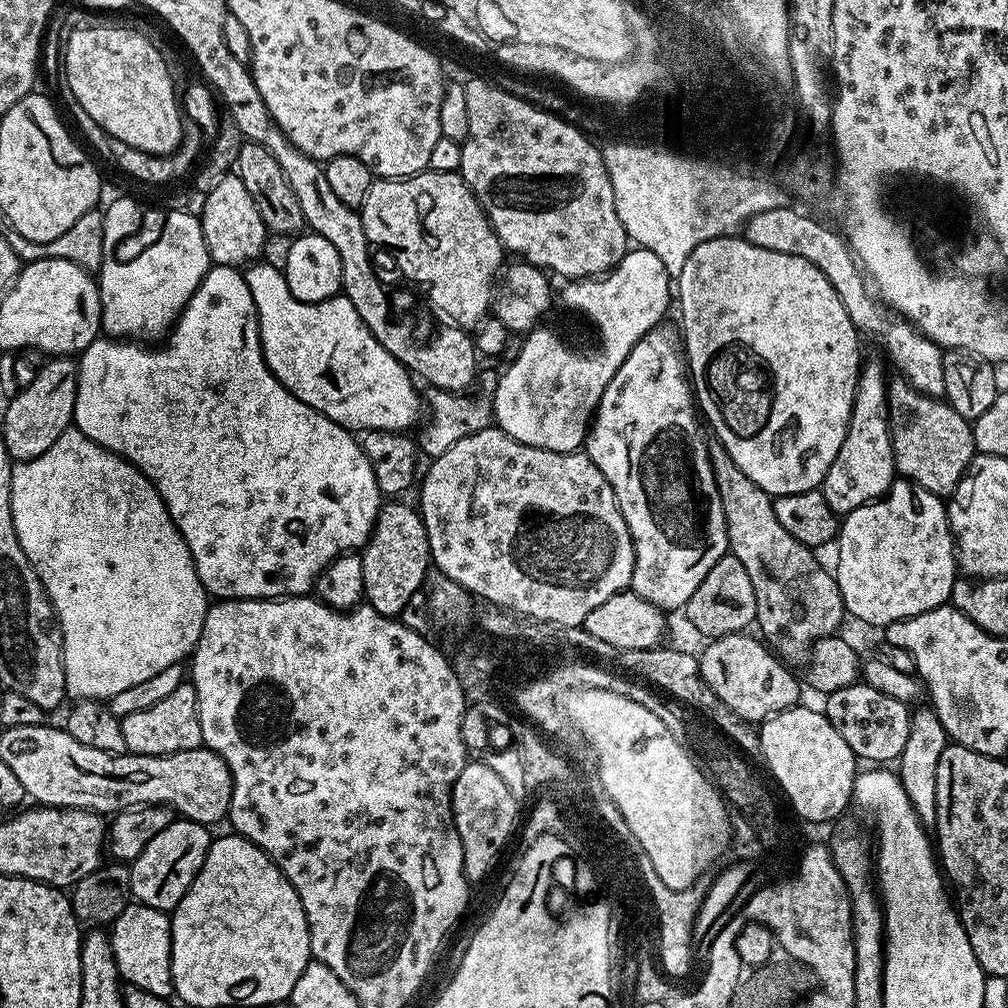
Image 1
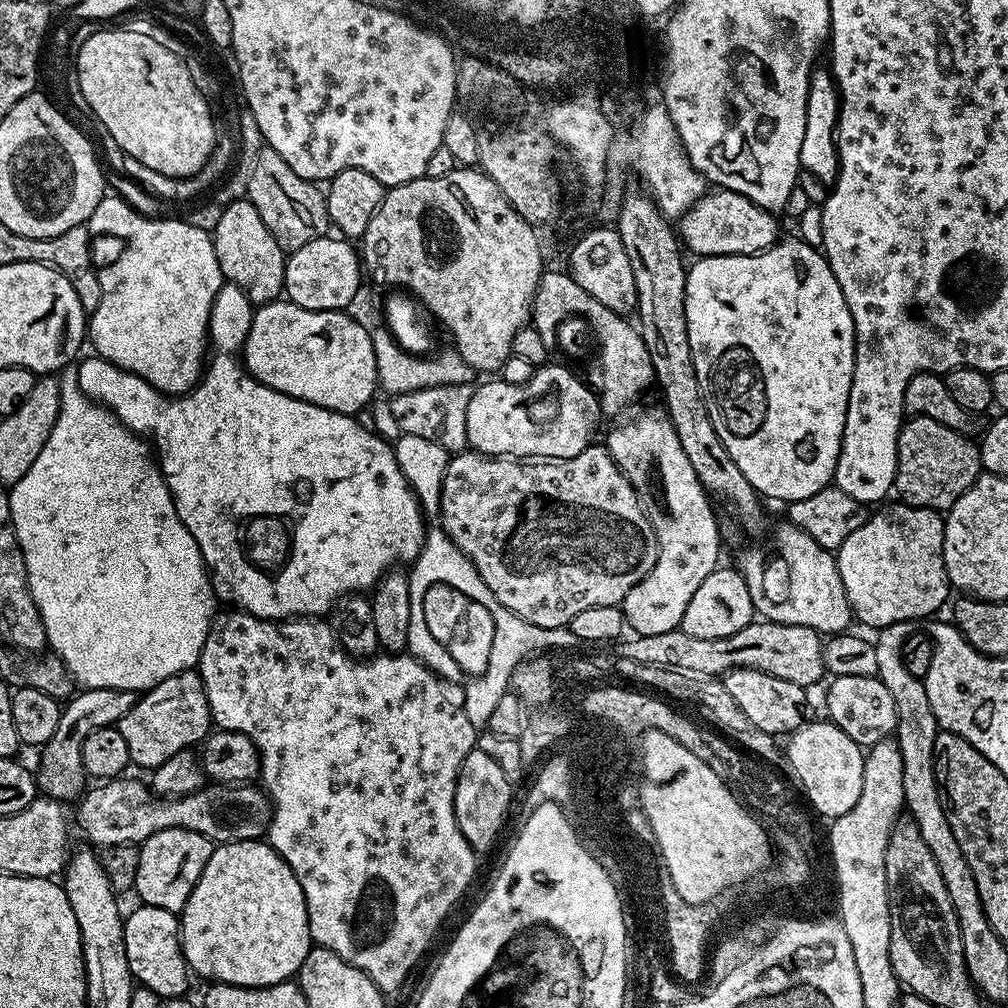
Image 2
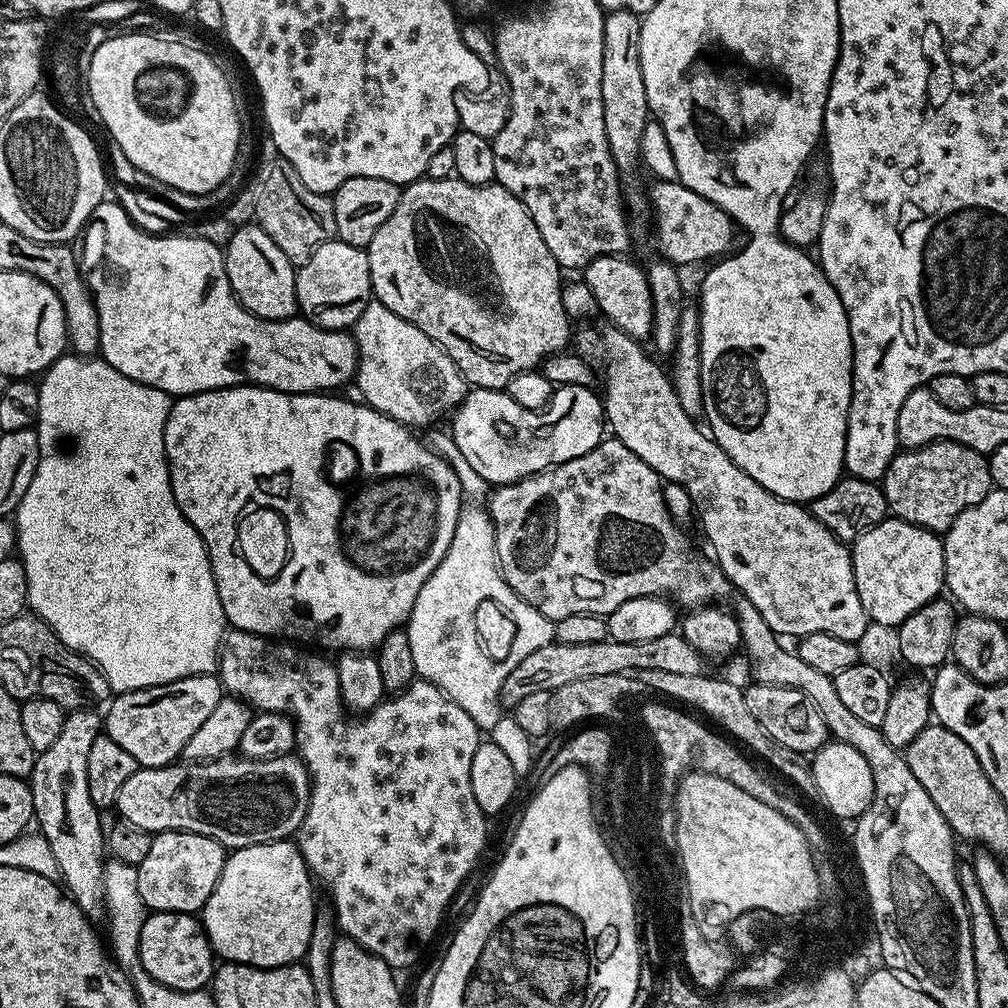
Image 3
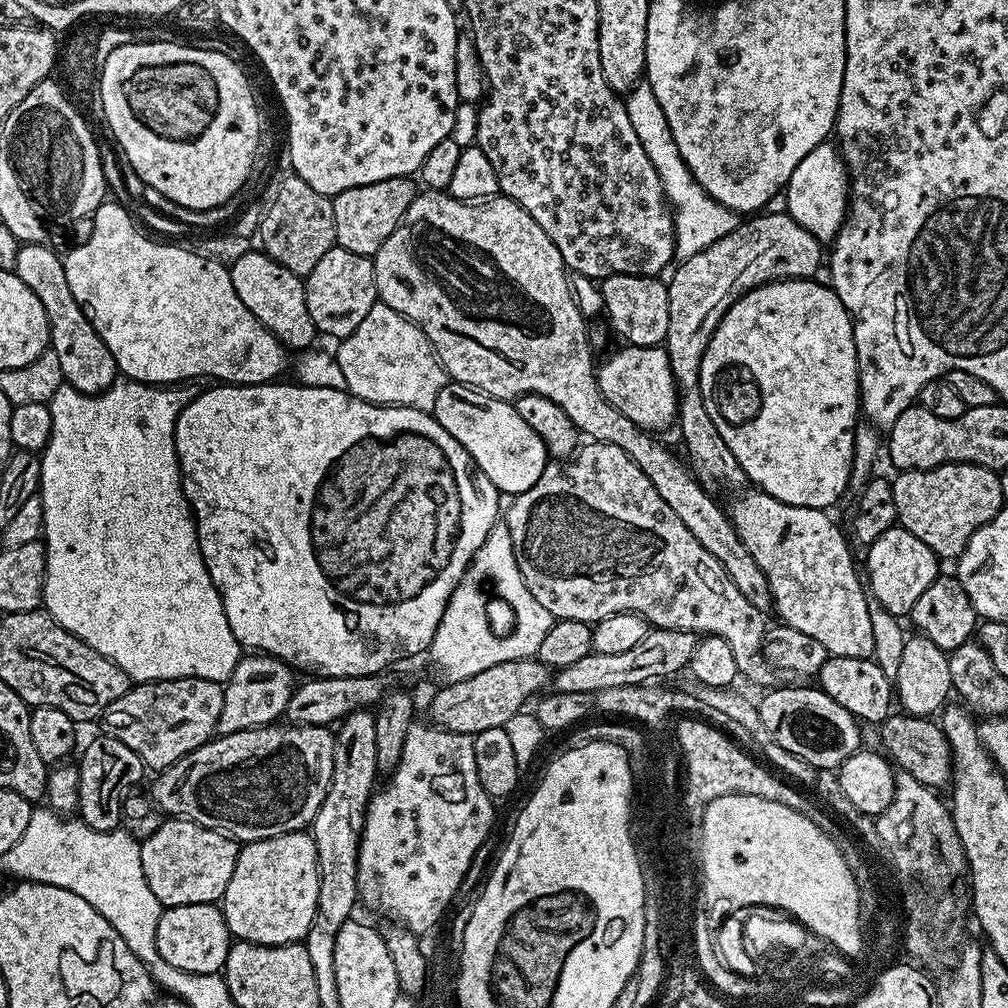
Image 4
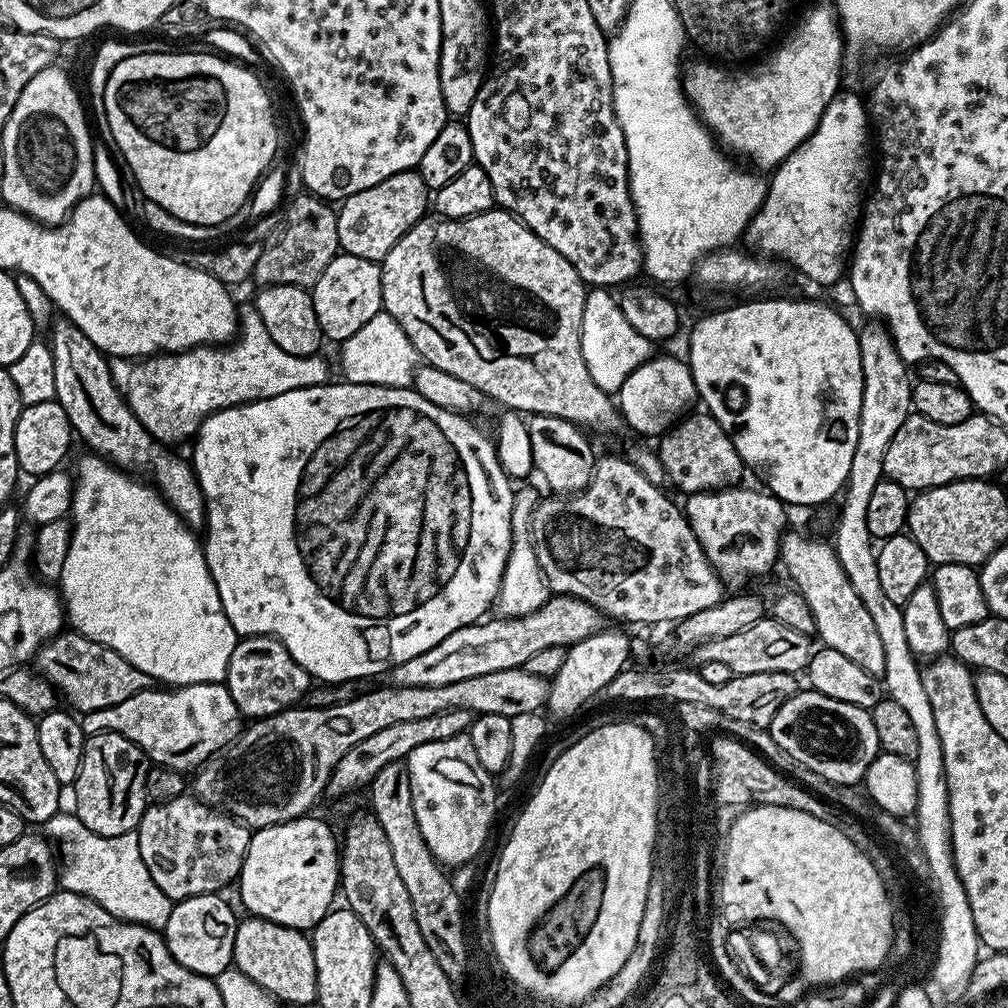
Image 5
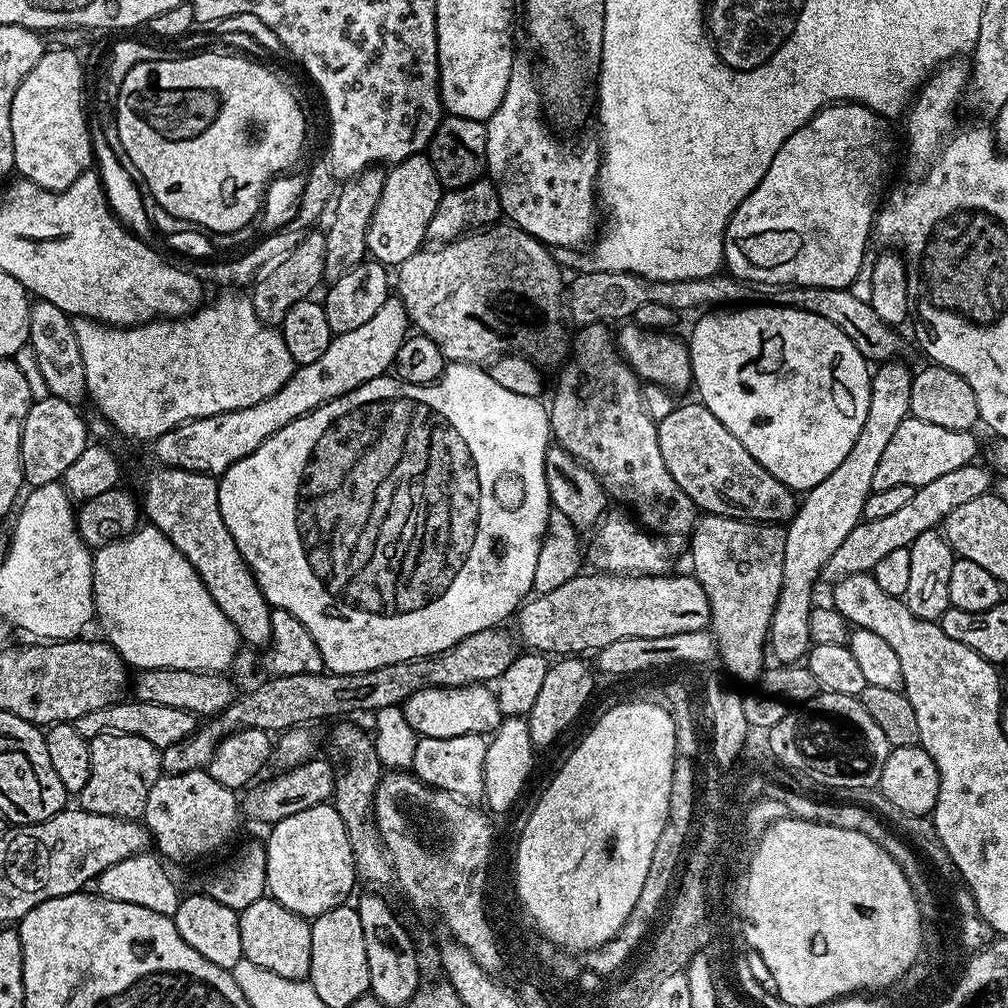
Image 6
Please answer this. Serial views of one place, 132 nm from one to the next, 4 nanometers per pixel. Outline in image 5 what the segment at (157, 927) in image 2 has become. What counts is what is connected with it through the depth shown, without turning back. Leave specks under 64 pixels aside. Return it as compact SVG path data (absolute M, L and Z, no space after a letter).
M211 892L173 903L170 918L162 929L162 935L170 954L186 970L199 976L216 977L233 967L234 934L238 915L224 901L223 895Z

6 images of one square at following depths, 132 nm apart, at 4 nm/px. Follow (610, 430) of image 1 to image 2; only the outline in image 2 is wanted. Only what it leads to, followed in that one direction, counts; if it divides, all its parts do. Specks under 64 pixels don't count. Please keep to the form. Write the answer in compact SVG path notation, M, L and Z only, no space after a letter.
M663 415L636 416L633 420L618 425L609 434L608 440L606 439L606 447L614 462L624 471L624 477L634 486L644 506L646 518L654 530L656 541L660 544L660 553L654 562L654 570L650 570L650 574L646 574L646 578L642 578L642 582L635 584L630 594L626 594L622 605L624 623L629 629L633 628L636 636L677 631L686 606L694 598L694 592L721 563L720 528L716 525L713 501L700 485L698 474L694 474L694 466L690 466L690 458L686 458L686 450L682 450L682 442L678 442L674 426Z

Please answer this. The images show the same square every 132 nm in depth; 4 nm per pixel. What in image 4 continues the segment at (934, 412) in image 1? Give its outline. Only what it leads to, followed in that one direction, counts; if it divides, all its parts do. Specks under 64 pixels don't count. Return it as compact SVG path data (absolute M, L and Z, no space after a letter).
M943 464L930 470L900 470L892 480L894 510L899 527L926 542L941 561L955 561L966 550L974 530L986 526L1005 507L1000 477L977 464Z

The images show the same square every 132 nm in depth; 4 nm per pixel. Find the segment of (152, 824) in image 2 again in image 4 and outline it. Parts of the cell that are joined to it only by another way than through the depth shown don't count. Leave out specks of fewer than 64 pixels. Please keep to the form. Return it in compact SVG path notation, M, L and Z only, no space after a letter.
M277 722L262 728L247 728L234 734L217 735L198 750L163 769L152 784L150 799L165 817L189 820L215 832L224 832L237 842L251 842L307 829L326 798L334 774L334 742L331 727Z

